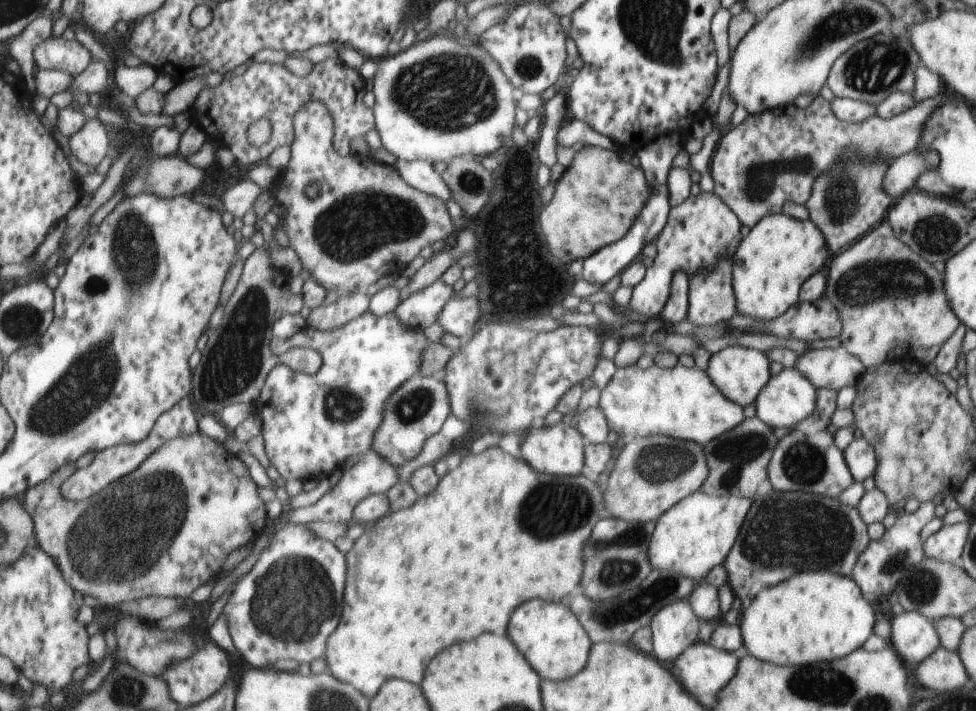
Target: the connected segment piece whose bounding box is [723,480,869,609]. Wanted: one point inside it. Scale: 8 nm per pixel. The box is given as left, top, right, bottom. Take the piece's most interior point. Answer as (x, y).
(783, 534)

